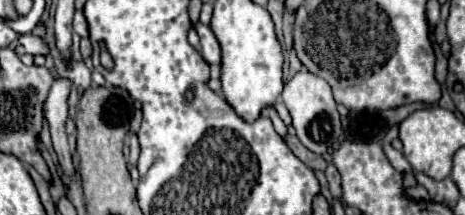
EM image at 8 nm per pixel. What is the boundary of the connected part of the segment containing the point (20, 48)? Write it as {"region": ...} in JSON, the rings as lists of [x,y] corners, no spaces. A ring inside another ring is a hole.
{"region":[[[29,33],[29,35],[17,39],[17,53],[19,53],[19,55],[23,55],[23,53],[31,53],[31,55],[43,53],[43,55],[47,55],[47,53],[49,53],[49,45],[47,45],[47,49],[45,49],[43,39],[41,39],[41,37],[35,37],[33,33]]]}

